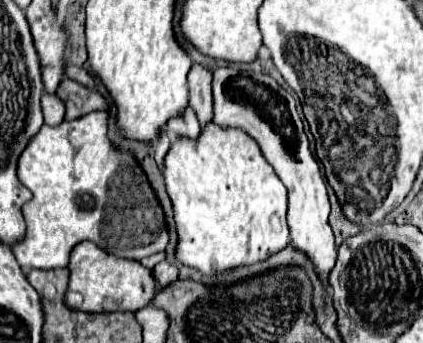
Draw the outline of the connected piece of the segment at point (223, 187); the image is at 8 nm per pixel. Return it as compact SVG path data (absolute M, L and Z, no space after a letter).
M208 122L198 138L176 138L164 158L164 178L176 212L176 228L180 234L176 256L180 264L198 268L206 276L214 276L240 264L264 260L288 244L286 188L262 156L256 140L252 140L244 130L222 128Z

